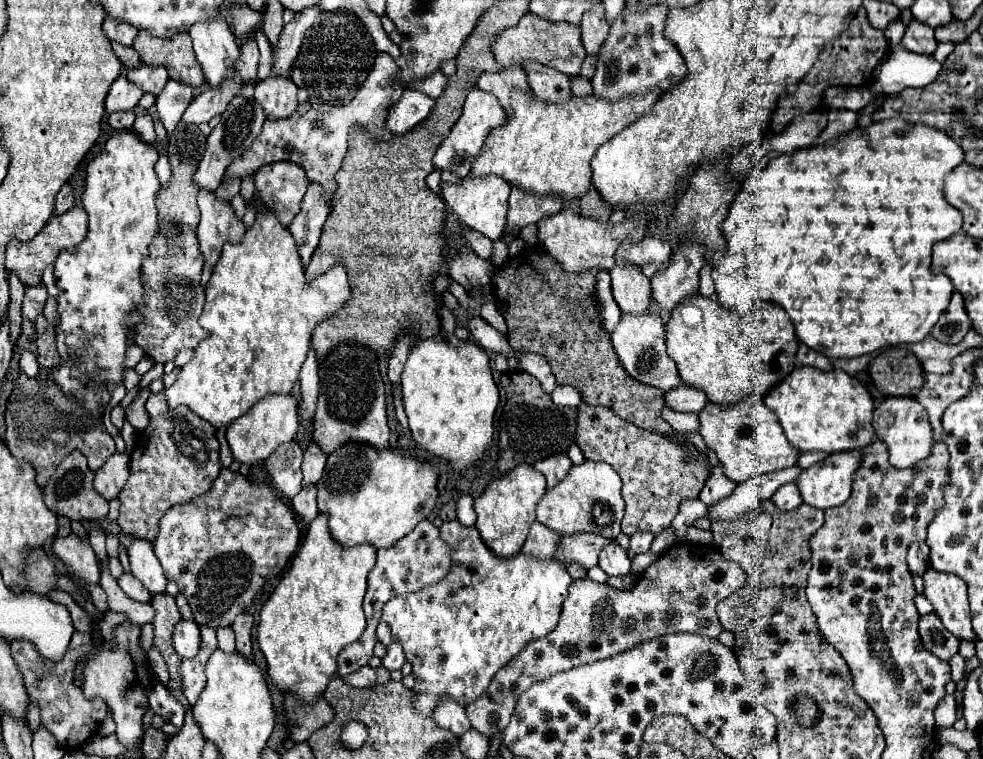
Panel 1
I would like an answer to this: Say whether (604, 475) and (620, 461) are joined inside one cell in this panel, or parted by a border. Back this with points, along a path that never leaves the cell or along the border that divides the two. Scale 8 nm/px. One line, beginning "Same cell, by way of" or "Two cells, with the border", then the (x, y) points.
Two cells, with the border (587, 459), (610, 464), (621, 478), (623, 484), (622, 496), (625, 502), (621, 531)

